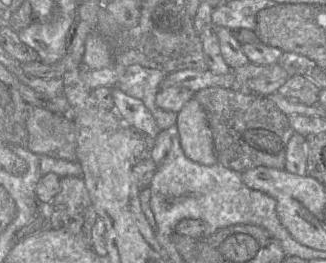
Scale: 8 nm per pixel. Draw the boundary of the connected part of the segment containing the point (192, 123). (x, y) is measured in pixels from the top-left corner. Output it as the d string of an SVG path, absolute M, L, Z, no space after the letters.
M194 97L178 112L176 125L188 159L205 166L218 162L205 110Z

